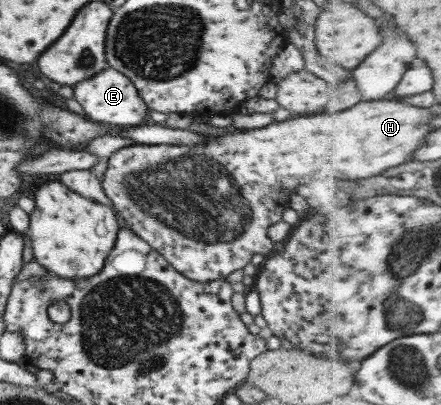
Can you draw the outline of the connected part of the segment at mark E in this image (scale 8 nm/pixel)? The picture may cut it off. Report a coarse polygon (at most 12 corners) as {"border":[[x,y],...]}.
{"border":[[113,68],[77,84],[74,99],[95,122],[149,121],[133,82]]}

